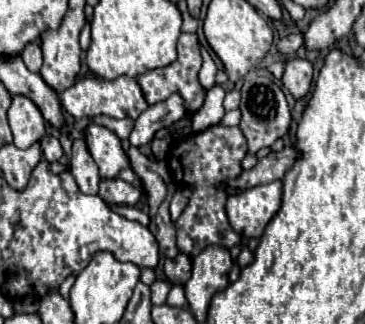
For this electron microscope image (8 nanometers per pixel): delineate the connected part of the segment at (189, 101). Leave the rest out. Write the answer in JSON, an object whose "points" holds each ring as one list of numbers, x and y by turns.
{"points":[[182,33,180,39,178,39,178,59,168,65,168,67,162,67,162,69,152,69,152,71,146,71,142,75,136,77,136,83,140,85,142,93,144,93,144,99,148,101,148,105,156,105,156,103,162,103,166,101,172,93,180,95,182,101,184,101,184,109,186,113,194,115,202,103,204,103,204,97,206,97,206,91,204,87,200,85,198,81,198,71,202,67,202,55,200,55,200,49,198,49,198,39,194,33]]}

